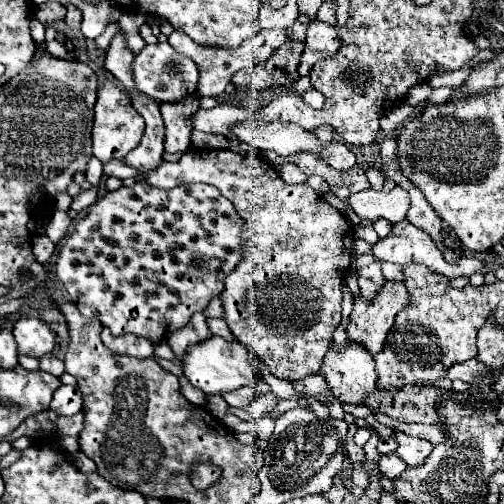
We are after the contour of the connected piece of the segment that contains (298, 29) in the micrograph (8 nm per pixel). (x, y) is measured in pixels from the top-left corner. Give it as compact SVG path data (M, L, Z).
M300 15L298 21L286 29L288 39L292 37L294 41L304 41L304 37L306 37L306 25L308 25L308 23L310 23L310 19L308 19L306 15Z

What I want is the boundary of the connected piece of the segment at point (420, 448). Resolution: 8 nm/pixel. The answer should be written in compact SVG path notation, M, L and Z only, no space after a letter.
M396 433L394 439L398 441L398 449L396 453L410 465L410 467L416 467L416 465L424 465L426 457L432 453L434 445L430 441L424 441L424 439L414 439L410 435L404 435L404 433Z

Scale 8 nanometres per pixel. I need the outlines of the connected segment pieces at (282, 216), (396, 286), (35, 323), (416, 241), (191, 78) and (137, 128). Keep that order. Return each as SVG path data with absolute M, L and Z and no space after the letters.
M192 149L184 153L178 163L164 161L150 173L146 183L162 189L172 189L182 183L210 183L220 189L244 221L244 257L226 277L224 291L220 293L228 329L270 367L274 377L294 383L308 375L316 375L332 341L332 333L342 319L342 279L354 257L354 231L350 231L348 219L308 183L288 185L264 157L244 157L230 149Z
M386 281L378 297L374 299L374 305L366 305L366 301L356 299L356 307L346 329L346 339L360 343L372 355L380 353L384 339L394 325L394 317L406 307L406 301L408 289L404 287L404 283L396 281Z
M22 315L14 323L14 337L18 343L18 353L30 357L42 357L46 353L52 353L56 339L48 323L30 315Z
M400 221L400 223L394 223L390 235L382 241L378 241L374 247L372 247L372 253L376 259L380 261L390 261L390 263L396 263L400 267L406 267L408 263L420 263L420 265L426 265L432 273L438 273L438 275L444 275L448 279L452 277L470 277L472 273L480 273L484 269L484 263L478 261L476 257L462 257L460 261L456 263L448 263L444 259L444 255L440 253L440 249L436 247L436 243L432 241L430 235L422 233L422 229L410 225L408 221Z
M154 43L146 45L132 61L132 79L134 85L140 93L150 97L156 103L178 103L190 95L196 93L196 83L198 83L198 67L196 63L172 49L168 43Z
M104 83L98 89L98 101L94 107L94 129L92 129L92 141L94 141L94 155L108 163L110 159L124 159L134 147L138 147L140 139L144 135L144 121L138 117L138 111L130 105L124 91L114 83Z

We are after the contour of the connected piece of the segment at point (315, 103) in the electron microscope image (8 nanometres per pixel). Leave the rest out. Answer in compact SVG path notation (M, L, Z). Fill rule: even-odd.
M308 89L308 91L302 95L302 99L304 99L306 105L310 105L310 107L314 107L314 109L322 109L322 105L324 105L324 95L322 95L320 91L316 91L316 89Z

